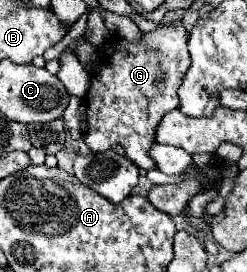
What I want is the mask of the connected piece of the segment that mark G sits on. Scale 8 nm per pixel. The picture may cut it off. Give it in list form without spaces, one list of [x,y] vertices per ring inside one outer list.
[[[177,21],[169,27],[159,25],[159,29],[145,33],[143,41],[139,43],[113,39],[111,45],[115,49],[113,57],[101,63],[101,71],[91,79],[91,89],[85,95],[89,115],[89,133],[85,143],[95,153],[119,145],[129,161],[137,163],[137,167],[145,171],[157,169],[149,157],[149,149],[153,143],[157,143],[155,135],[161,117],[179,107],[177,89],[181,87],[189,69],[187,33],[183,23]]]

